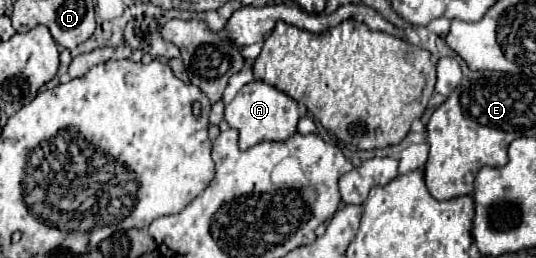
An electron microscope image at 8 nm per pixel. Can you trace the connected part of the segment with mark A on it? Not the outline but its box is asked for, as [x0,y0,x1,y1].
[225,80,299,150]

